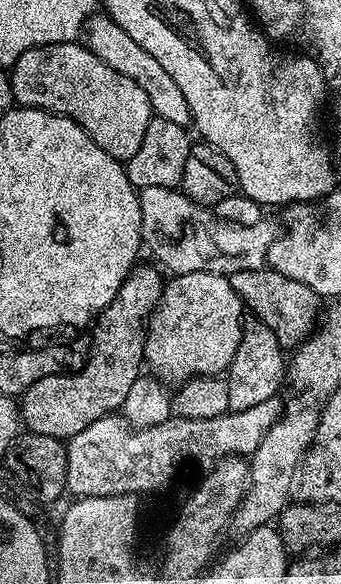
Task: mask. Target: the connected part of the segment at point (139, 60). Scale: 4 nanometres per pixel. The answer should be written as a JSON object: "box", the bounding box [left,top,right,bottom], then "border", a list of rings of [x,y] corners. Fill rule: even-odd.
{"box":[86,17,191,127],"border":[[[93,17],[86,27],[86,38],[87,34],[88,50],[94,52],[94,56],[98,56],[98,60],[110,64],[110,68],[114,68],[114,72],[122,72],[122,76],[130,76],[130,80],[134,80],[134,84],[138,84],[138,88],[142,88],[142,92],[146,92],[155,117],[171,120],[174,124],[183,127],[187,127],[191,123],[190,106],[186,104],[186,96],[182,96],[178,84],[174,84],[172,77],[162,69],[162,64],[158,64],[158,60],[154,60],[154,56],[150,56],[150,52],[146,52],[135,40],[130,40],[130,36],[126,36],[126,32],[122,32],[122,28],[118,28],[118,24],[114,24],[112,18]]]}

